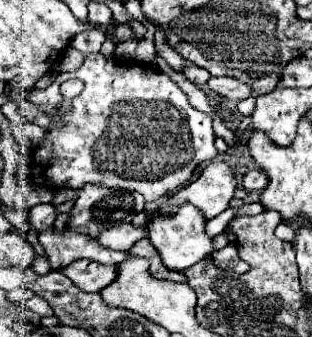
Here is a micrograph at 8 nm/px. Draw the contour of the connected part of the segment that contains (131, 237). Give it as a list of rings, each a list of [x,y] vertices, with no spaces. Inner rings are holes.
[[[147,219],[143,227],[135,227],[131,223],[119,223],[119,225],[103,231],[101,237],[99,237],[99,243],[109,247],[109,249],[127,251],[135,241],[139,241],[139,239],[149,235],[149,229],[147,229],[149,223],[151,223],[151,219]]]

